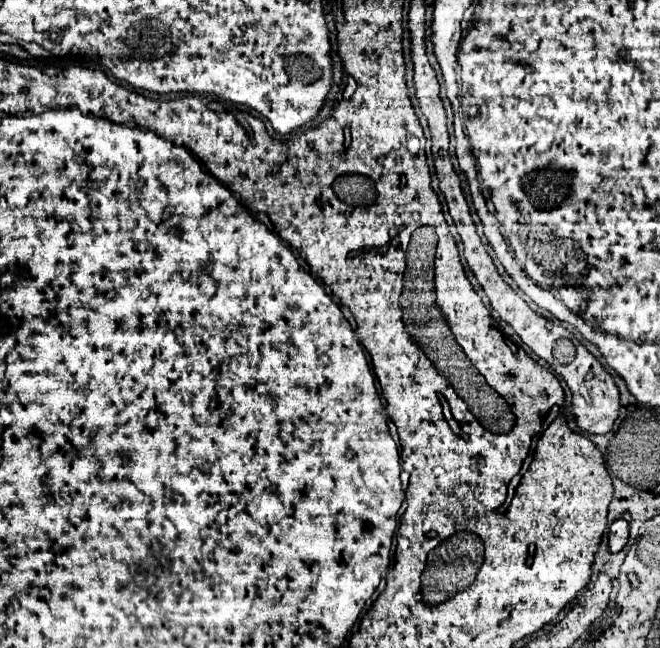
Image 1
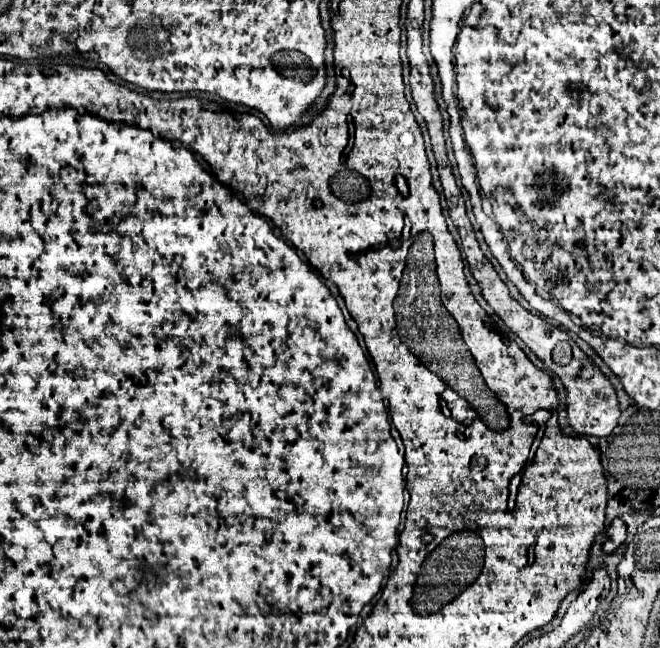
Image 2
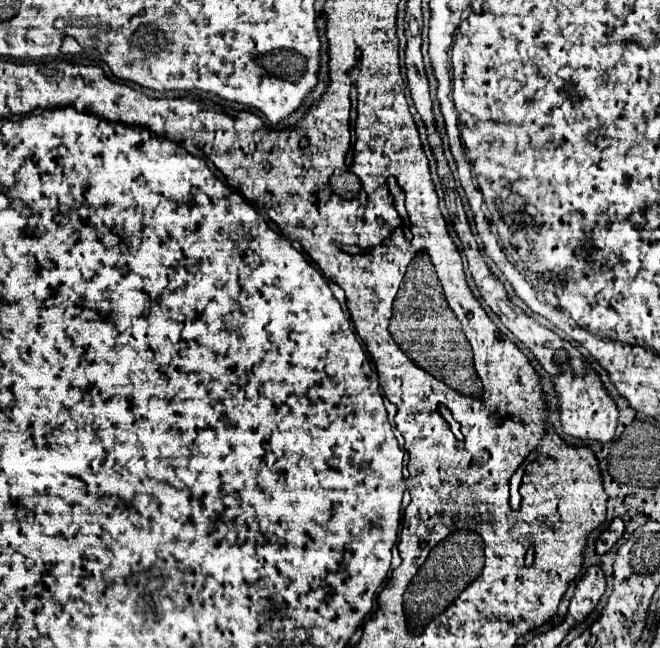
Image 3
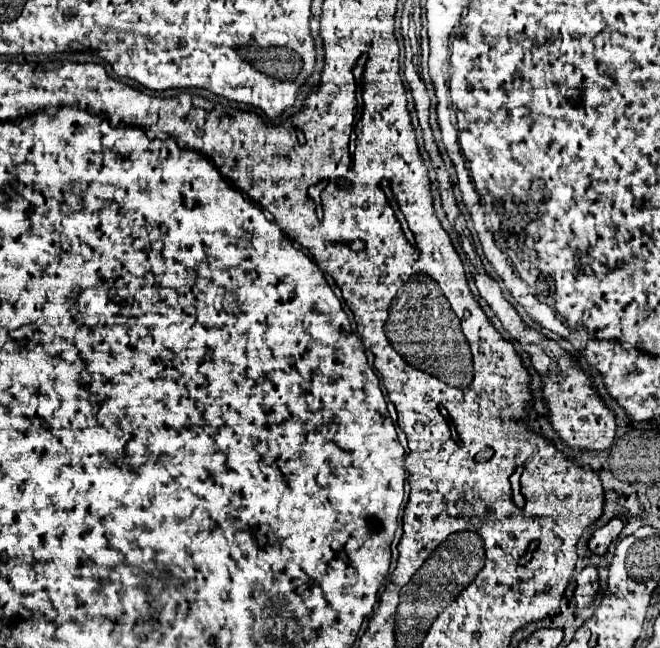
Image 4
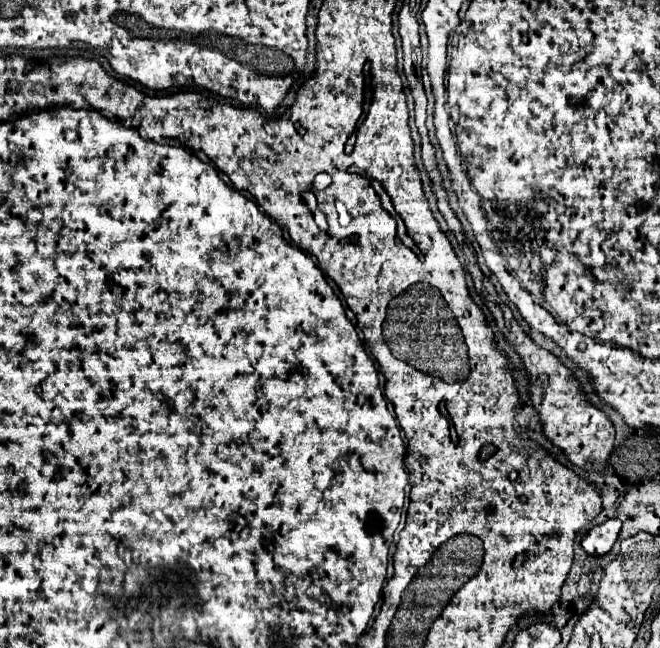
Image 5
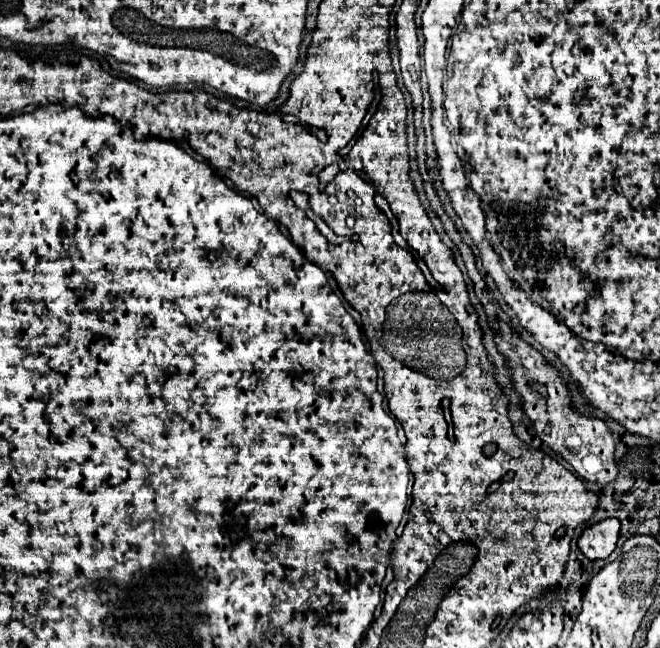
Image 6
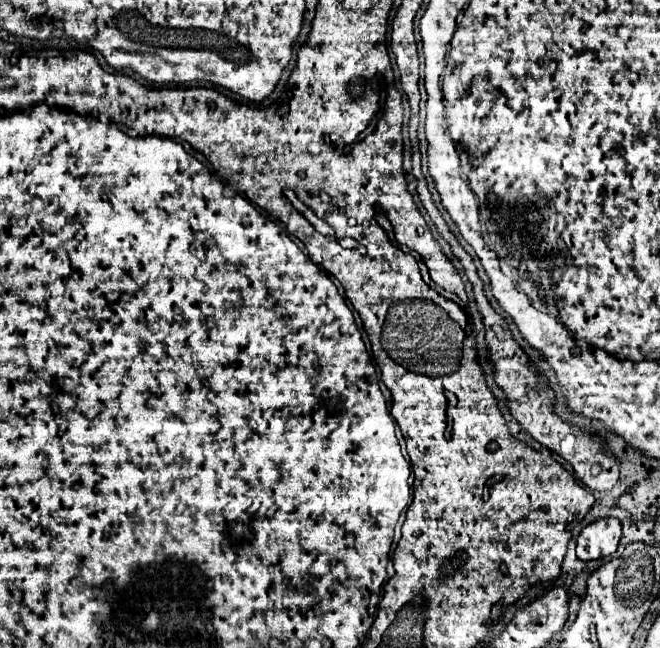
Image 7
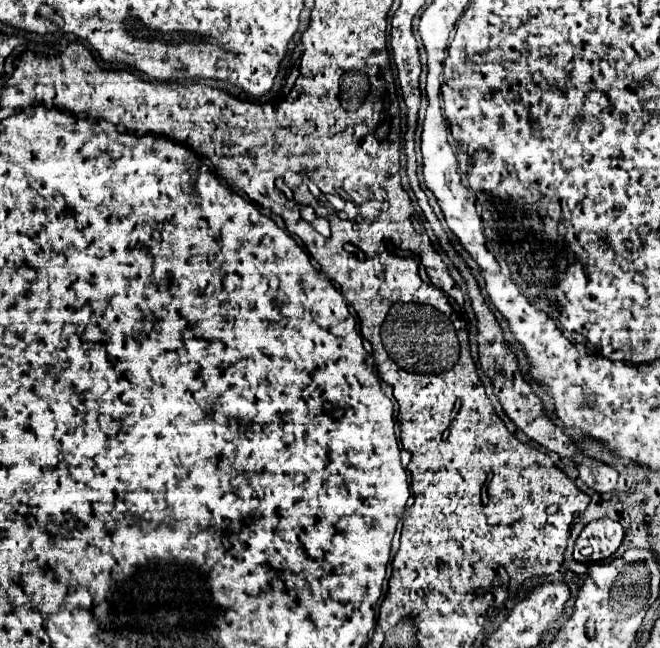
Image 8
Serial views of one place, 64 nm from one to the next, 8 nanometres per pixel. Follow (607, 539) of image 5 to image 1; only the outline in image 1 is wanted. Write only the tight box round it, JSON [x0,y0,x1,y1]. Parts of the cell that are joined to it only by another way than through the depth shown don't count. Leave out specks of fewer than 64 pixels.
[608,518,628,552]

